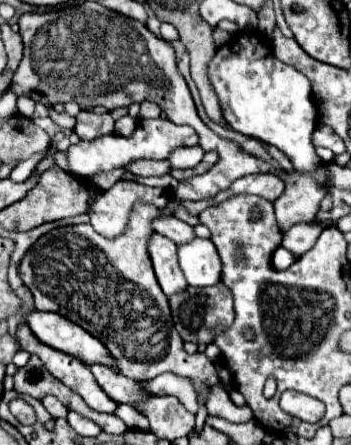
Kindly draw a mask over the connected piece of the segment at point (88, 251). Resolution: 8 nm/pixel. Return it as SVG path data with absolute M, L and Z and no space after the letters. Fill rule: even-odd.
M134 205L130 211L130 221L128 221L126 231L114 239L106 239L106 237L98 235L90 227L90 223L56 227L56 229L48 231L46 235L42 235L30 247L30 251L26 251L26 255L22 257L22 263L18 265L18 273L24 281L24 285L30 289L38 311L58 313L58 315L70 319L72 323L80 325L82 329L86 329L92 337L100 339L106 345L110 357L114 359L116 369L124 377L130 377L134 381L142 381L142 379L148 381L166 371L176 373L180 377L188 377L194 385L194 391L198 395L200 393L206 395L208 415L222 417L230 423L246 423L254 417L250 407L248 405L236 407L230 401L226 389L218 383L214 363L206 357L204 352L197 351L194 354L188 354L182 347L184 343L182 343L178 331L174 329L168 299L162 293L162 289L158 287L158 283L154 279L154 269L150 267L150 257L146 255L146 235L152 233L150 225L152 225L154 217L160 217L160 211L154 205Z

